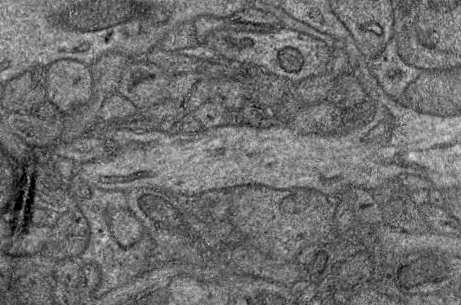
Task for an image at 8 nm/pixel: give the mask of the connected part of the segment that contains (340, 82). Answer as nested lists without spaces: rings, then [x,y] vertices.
[[[350,72],[343,73],[337,77],[326,96],[326,101],[337,105],[343,111],[352,109],[366,99],[368,99],[368,96],[362,85]]]

